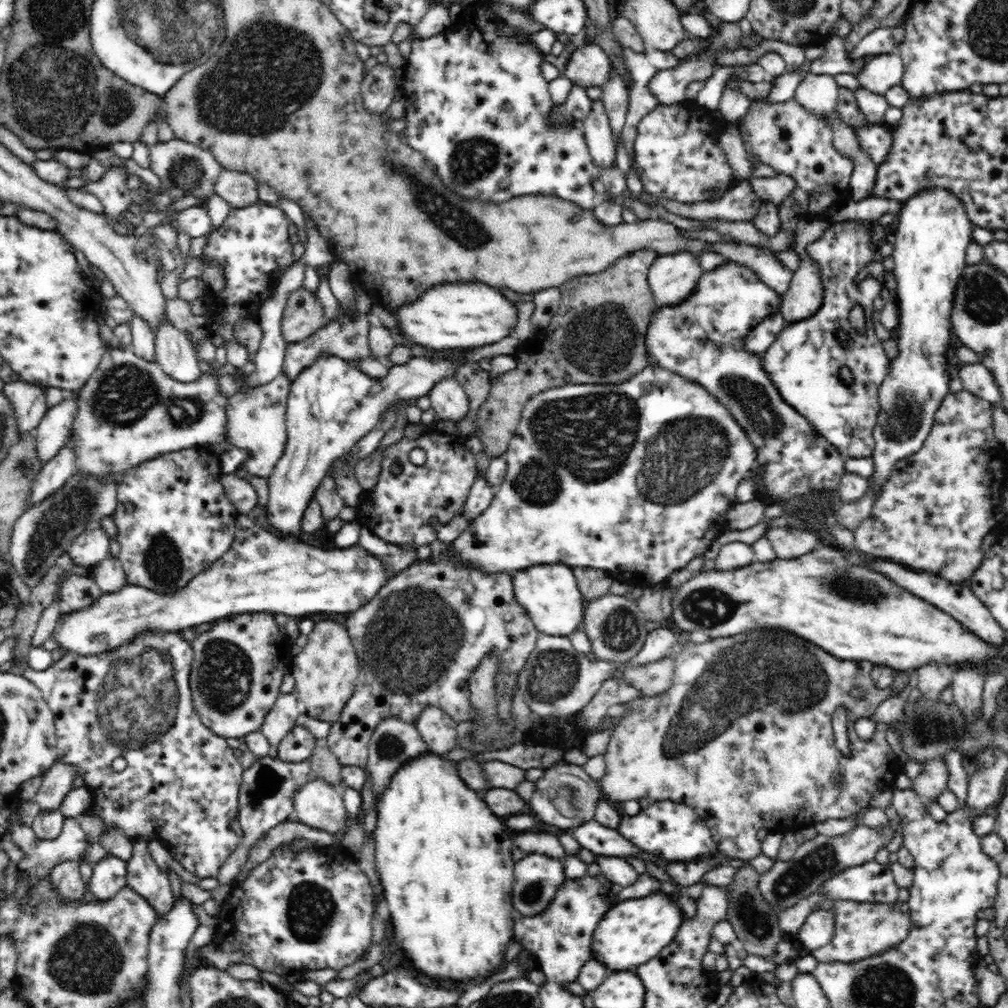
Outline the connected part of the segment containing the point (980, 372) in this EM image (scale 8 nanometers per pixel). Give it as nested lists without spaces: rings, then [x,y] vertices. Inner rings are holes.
[[[959,363],[958,376],[962,382],[963,390],[972,392],[975,396],[990,402],[992,406],[1002,409],[1000,389],[991,371],[982,363]]]

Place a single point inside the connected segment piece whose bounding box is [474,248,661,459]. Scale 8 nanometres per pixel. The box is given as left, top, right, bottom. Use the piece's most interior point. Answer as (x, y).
(597, 335)

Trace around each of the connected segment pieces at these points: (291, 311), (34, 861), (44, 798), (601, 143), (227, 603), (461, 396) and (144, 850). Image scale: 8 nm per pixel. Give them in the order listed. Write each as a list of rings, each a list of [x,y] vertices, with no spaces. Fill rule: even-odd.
[[[302,286],[290,292],[286,300],[280,330],[288,344],[306,340],[325,326],[327,320],[316,294]]]
[[[16,806],[11,814],[11,820],[7,830],[14,843],[16,843],[18,847],[22,847],[24,853],[26,853],[26,858],[20,860],[20,862],[15,865],[18,870],[17,880],[19,884],[26,876],[50,877],[57,863],[65,859],[80,861],[82,856],[86,854],[86,850],[88,850],[88,837],[86,837],[84,830],[82,830],[81,824],[73,817],[67,817],[65,819],[61,833],[57,838],[52,840],[40,840],[34,834],[34,829],[32,829],[30,825],[26,825],[26,823],[20,821],[19,807]]]
[[[55,761],[40,775],[43,779],[33,802],[38,803],[40,810],[59,809],[67,792],[72,789],[76,765]]]
[[[601,100],[592,102],[592,110],[582,123],[582,133],[593,161],[600,169],[614,166],[616,143],[614,143],[612,127]]]
[[[237,515],[236,534],[232,546],[213,562],[206,570],[199,572],[187,585],[177,587],[175,591],[164,593],[150,590],[145,586],[126,585],[118,592],[102,594],[87,609],[60,616],[60,630],[52,638],[64,653],[93,655],[108,652],[116,646],[132,643],[136,637],[175,633],[184,628],[192,628],[204,622],[219,621],[231,614],[244,612],[276,612],[289,618],[303,618],[308,614],[327,612],[342,614],[354,612],[367,603],[396,574],[389,574],[385,566],[373,554],[356,544],[352,548],[323,549],[304,544],[300,539],[278,538],[276,534],[258,528],[246,526],[246,516]]]
[[[452,375],[438,379],[429,391],[431,408],[436,412],[436,418],[450,420],[455,424],[462,421],[471,411],[466,391],[460,385],[459,379]]]
[[[138,837],[132,843],[132,854],[127,860],[127,887],[142,895],[162,916],[173,906],[174,892],[167,874],[154,863],[148,843],[144,837]]]

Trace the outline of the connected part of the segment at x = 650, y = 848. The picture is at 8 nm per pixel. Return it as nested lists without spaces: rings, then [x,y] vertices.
[[[660,801],[642,808],[639,802],[624,802],[623,807],[625,816],[617,831],[638,849],[652,853],[666,863],[689,861],[718,851],[710,829],[694,809],[684,803]]]

